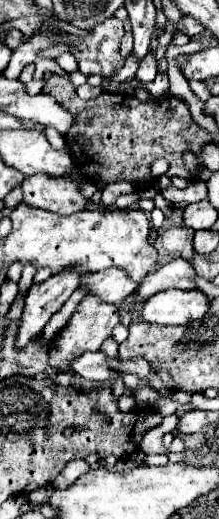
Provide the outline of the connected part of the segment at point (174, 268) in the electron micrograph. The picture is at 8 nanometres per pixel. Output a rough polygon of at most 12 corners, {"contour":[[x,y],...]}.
{"contour":[[185,259],[151,271],[139,299],[167,289],[197,289],[197,271]]}

